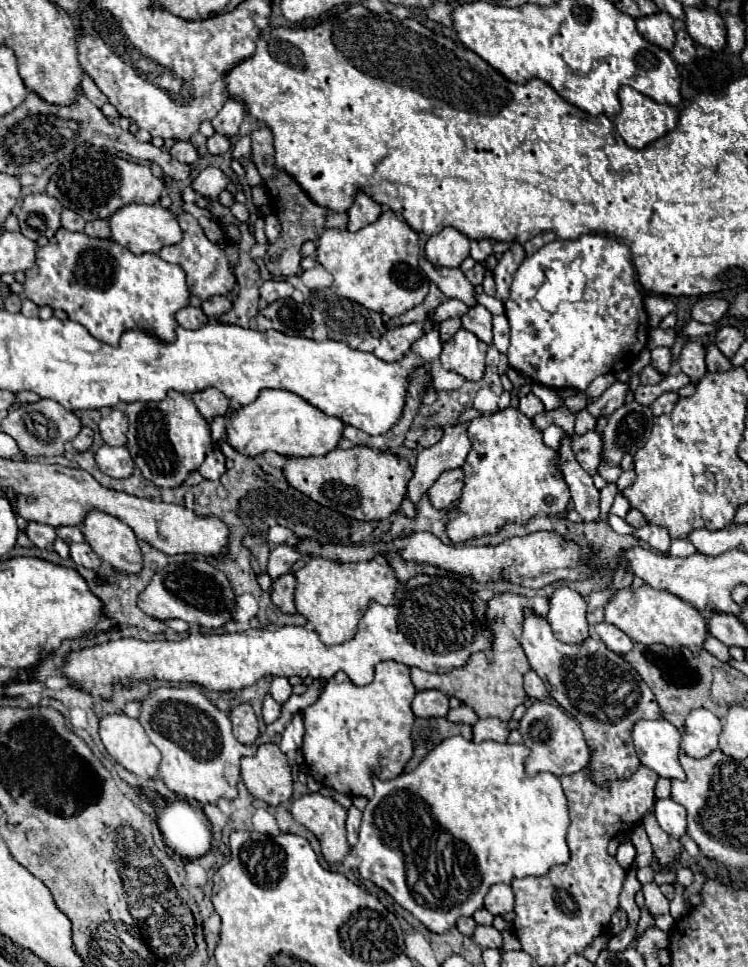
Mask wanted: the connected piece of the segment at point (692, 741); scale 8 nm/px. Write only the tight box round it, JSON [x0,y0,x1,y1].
[681,709,721,759]

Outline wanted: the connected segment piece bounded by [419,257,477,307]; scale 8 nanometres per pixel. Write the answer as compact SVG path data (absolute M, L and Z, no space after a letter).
M425 257L419 259L419 267L425 271L425 275L437 283L437 287L449 297L449 299L459 299L467 307L475 307L475 287L467 281L461 269L447 269L447 267L435 267L431 265Z

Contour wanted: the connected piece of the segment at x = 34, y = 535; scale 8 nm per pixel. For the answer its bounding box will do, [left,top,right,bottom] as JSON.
[27,523,55,549]

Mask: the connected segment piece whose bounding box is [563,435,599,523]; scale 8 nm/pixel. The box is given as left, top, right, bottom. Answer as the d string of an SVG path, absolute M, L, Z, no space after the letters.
M563 437L563 475L571 491L571 501L575 511L583 521L599 521L599 491L593 485L593 479L581 469L571 451L571 439Z

